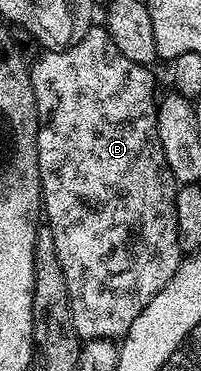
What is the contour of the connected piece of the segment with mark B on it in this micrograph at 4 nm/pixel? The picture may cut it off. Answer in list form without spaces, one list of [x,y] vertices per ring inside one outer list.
[[[93,25],[72,47],[61,51],[45,50],[44,56],[30,67],[32,88],[36,98],[36,115],[40,119],[40,132],[36,140],[40,150],[40,193],[42,196],[42,211],[48,215],[48,227],[54,249],[58,253],[58,261],[62,265],[62,273],[66,277],[68,300],[72,310],[74,329],[80,334],[81,340],[111,339],[123,340],[128,334],[130,325],[150,305],[150,301],[174,277],[174,273],[181,265],[182,252],[178,241],[178,221],[176,220],[176,192],[178,184],[173,177],[168,162],[164,160],[164,150],[160,144],[160,134],[156,128],[156,109],[158,94],[156,83],[147,66],[130,61],[119,52],[118,45],[114,45],[112,36],[103,26]]]

